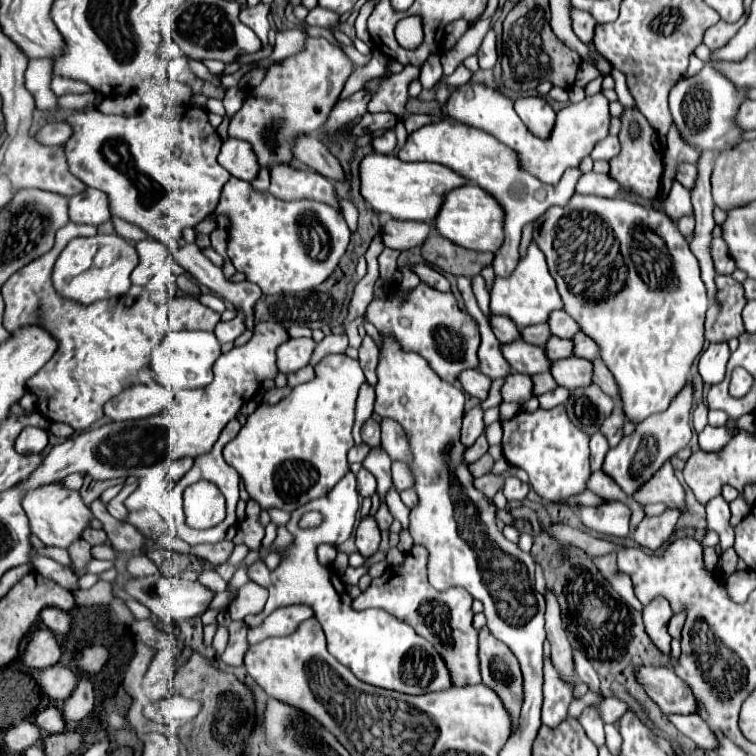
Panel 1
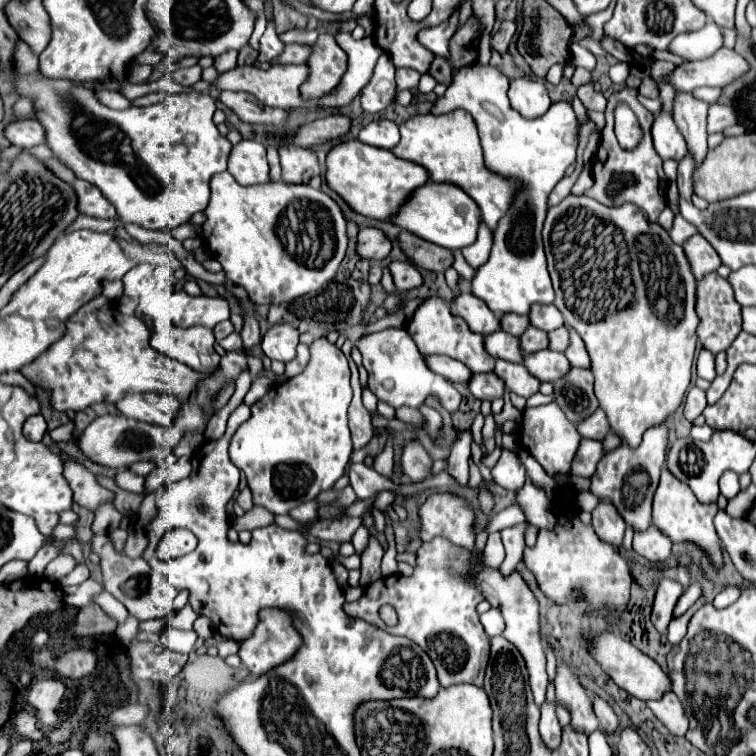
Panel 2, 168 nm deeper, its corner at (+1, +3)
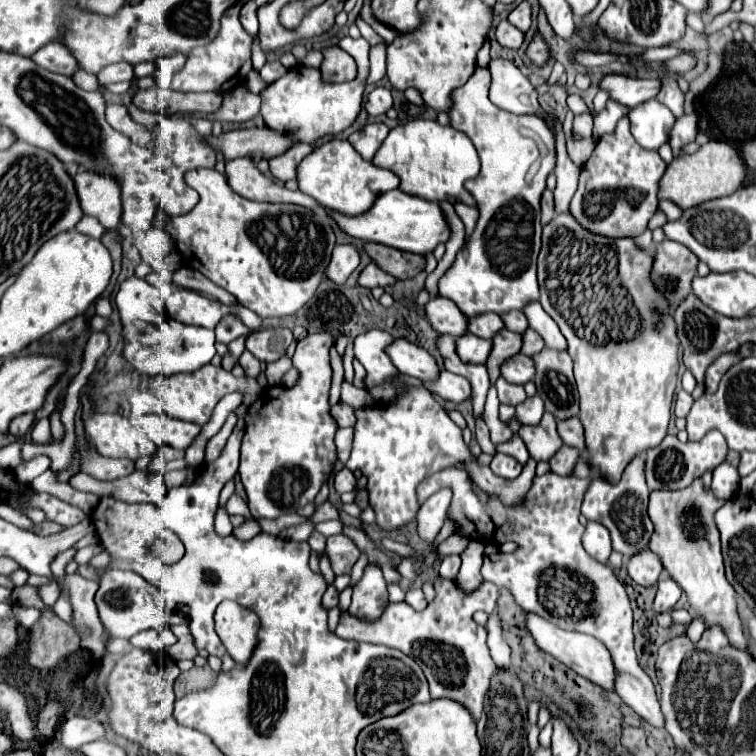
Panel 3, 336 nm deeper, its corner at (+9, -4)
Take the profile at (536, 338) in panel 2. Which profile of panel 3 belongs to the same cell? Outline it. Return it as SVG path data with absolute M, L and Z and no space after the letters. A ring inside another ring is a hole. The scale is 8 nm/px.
M501 329L499 335L493 335L491 343L493 343L493 351L489 353L489 359L485 361L485 367L489 367L490 382L491 385L494 385L495 381L499 379L499 365L505 359L509 359L511 355L519 353L521 335L513 333L513 331L507 331L507 329Z

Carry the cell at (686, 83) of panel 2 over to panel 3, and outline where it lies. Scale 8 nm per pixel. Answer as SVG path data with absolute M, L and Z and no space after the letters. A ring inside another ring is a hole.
M609 73L599 81L599 89L607 91L609 99L631 109L645 103L647 99L653 99L659 91L659 81L651 77L641 79L623 73Z

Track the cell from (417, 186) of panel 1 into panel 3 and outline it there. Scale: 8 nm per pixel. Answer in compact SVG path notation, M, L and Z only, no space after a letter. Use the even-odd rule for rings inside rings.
M331 139L321 147L315 147L299 165L297 165L297 185L299 191L317 199L323 207L345 213L345 215L361 215L367 211L377 195L397 189L399 177L387 169L375 167L371 161L361 159L357 151L345 139Z

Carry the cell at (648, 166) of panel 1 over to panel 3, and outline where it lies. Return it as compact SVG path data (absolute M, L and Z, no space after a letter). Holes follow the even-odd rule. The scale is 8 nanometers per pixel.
M621 117L615 131L603 135L597 141L593 155L583 165L581 175L579 175L579 187L577 187L577 193L571 201L569 213L577 219L577 223L581 223L581 227L585 227L587 231L591 231L595 235L605 235L609 239L637 237L647 229L649 219L657 211L657 203L659 203L657 201L657 183L659 183L665 167L667 165L659 157L657 151L645 151L645 149L639 147L639 143L633 139L633 135L629 131L629 119Z

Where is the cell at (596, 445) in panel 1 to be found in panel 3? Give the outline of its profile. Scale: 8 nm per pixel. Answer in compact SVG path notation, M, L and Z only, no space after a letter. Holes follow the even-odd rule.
M563 445L555 455L553 459L549 459L549 465L551 465L551 471L557 473L557 475L569 475L573 465L579 461L579 451L573 449L573 447L567 447Z

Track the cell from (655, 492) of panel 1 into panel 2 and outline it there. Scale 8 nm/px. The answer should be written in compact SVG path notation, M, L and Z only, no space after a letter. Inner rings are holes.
M663 468L657 492L653 496L653 524L661 532L665 532L671 538L671 542L691 540L691 542L699 544L701 548L705 548L711 554L715 566L721 566L721 542L713 528L715 514L717 514L717 504L701 504L685 482L677 480L667 468Z

